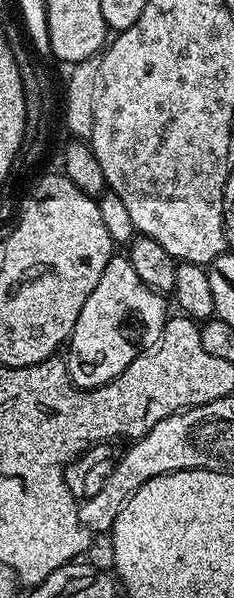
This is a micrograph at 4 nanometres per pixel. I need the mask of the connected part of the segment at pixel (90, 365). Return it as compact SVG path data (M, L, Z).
M114 254L107 261L107 269L103 269L103 277L99 277L99 285L83 301L83 313L79 313L79 321L69 337L67 362L73 386L101 387L119 377L135 357L157 346L167 318L165 299L162 292L143 285L128 257Z

